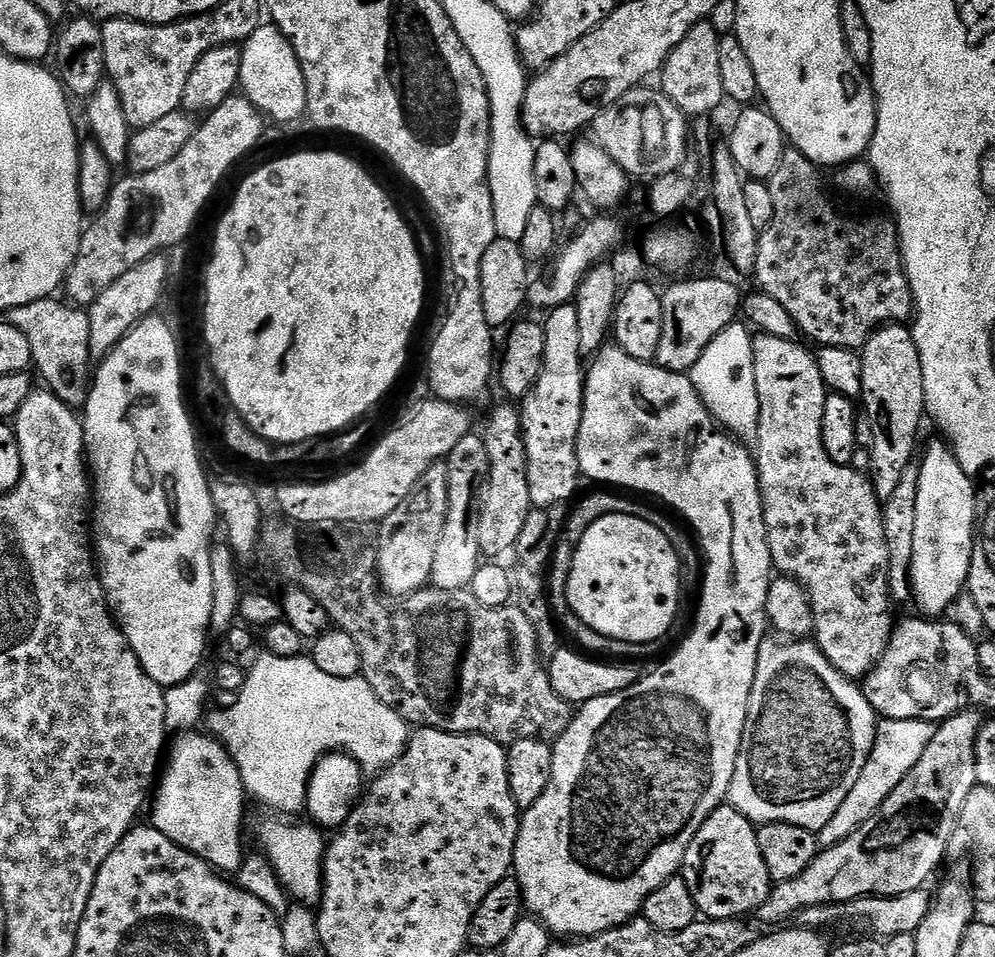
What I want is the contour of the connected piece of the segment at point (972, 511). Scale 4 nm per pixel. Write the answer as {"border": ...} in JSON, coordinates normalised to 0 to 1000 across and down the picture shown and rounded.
{"border":[[[952,463],[934,466],[921,502],[921,540],[917,543],[917,619],[930,645],[952,641],[970,618],[981,561],[983,510],[977,506],[978,498],[967,491]]]}

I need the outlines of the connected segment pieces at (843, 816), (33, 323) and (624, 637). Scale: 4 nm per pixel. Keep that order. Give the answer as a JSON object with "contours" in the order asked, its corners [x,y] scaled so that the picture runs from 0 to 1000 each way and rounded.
{"contours":[[[[885,751],[880,759],[880,770],[878,780],[874,784],[874,792],[870,800],[866,800],[866,809],[862,809],[862,817],[858,817],[858,825],[842,842],[838,855],[830,859],[822,870],[822,878],[828,886],[837,886],[842,880],[854,876],[861,867],[872,858],[877,851],[890,838],[894,830],[898,830],[898,821],[923,800],[923,792],[927,792],[927,787],[931,785],[931,780],[935,780],[935,771],[939,771],[942,758],[937,754],[927,752],[889,752]]],[[[45,311],[38,316],[30,316],[21,322],[11,322],[6,328],[7,338],[15,343],[20,343],[22,349],[26,349],[26,357],[30,357],[30,366],[34,369],[35,388],[40,388],[40,393],[45,397],[45,402],[50,403],[51,410],[59,416],[62,421],[73,428],[83,427],[88,419],[88,408],[90,404],[90,385],[88,379],[94,376],[92,371],[92,354],[90,353],[90,332],[83,321],[63,312]]],[[[621,533],[609,541],[601,541],[601,545],[589,554],[577,579],[570,627],[576,642],[593,659],[627,673],[655,673],[665,668],[679,648],[679,638],[683,635],[683,585],[665,553],[643,539],[630,539],[627,533]]]]}

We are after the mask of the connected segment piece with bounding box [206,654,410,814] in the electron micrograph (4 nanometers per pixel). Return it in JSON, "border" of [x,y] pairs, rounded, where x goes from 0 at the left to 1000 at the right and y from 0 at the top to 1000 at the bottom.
{"border":[[[264,683],[257,695],[247,702],[245,716],[236,724],[233,737],[226,744],[210,743],[208,764],[233,788],[245,818],[245,827],[277,851],[302,851],[307,847],[310,818],[318,797],[332,786],[348,784],[370,809],[381,809],[393,800],[410,780],[412,758],[388,734],[381,731],[376,721],[362,706],[335,708],[320,700],[309,684],[274,685]]]}

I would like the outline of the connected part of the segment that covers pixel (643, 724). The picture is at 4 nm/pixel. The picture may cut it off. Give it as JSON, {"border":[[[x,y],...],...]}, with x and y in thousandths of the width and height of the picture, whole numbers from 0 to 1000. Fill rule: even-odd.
{"border":[[[615,357],[608,358],[607,363],[604,364],[602,368],[598,369],[596,376],[599,377],[597,377],[596,380],[594,377],[593,383],[590,386],[587,395],[587,432],[585,433],[585,445],[581,449],[581,483],[583,484],[584,494],[586,494],[590,501],[592,497],[593,501],[600,502],[600,504],[603,505],[600,507],[603,508],[618,508],[620,511],[636,510],[639,514],[648,514],[651,518],[660,518],[661,521],[668,522],[677,534],[684,535],[684,537],[695,546],[696,554],[704,559],[704,568],[708,572],[708,581],[712,584],[712,590],[708,594],[708,620],[704,623],[704,636],[699,639],[699,653],[696,654],[695,661],[684,671],[683,678],[681,678],[668,694],[661,695],[652,706],[651,703],[644,705],[642,713],[637,717],[633,717],[621,725],[597,729],[593,734],[582,737],[581,743],[576,747],[576,750],[569,759],[567,766],[565,766],[565,768],[563,768],[563,770],[555,777],[555,812],[553,813],[553,821],[549,821],[545,834],[541,834],[541,838],[537,838],[537,842],[526,845],[523,854],[523,870],[519,877],[517,915],[518,918],[522,920],[523,928],[527,931],[528,950],[530,950],[534,956],[538,957],[539,960],[546,961],[548,968],[551,969],[552,975],[558,976],[563,980],[590,980],[592,978],[600,978],[609,972],[620,970],[622,966],[626,966],[636,960],[636,958],[646,950],[649,938],[653,934],[657,934],[657,930],[661,930],[661,926],[665,926],[670,920],[676,918],[676,916],[684,910],[689,888],[693,884],[693,880],[697,880],[697,871],[702,871],[702,867],[710,859],[710,855],[714,855],[714,851],[718,851],[718,846],[725,843],[725,841],[732,836],[732,827],[736,820],[738,805],[740,804],[740,797],[742,796],[742,788],[744,787],[744,781],[746,780],[746,767],[748,766],[748,760],[750,759],[750,746],[752,745],[754,725],[756,724],[756,718],[758,717],[758,704],[760,703],[760,697],[762,696],[762,679],[766,675],[768,668],[770,668],[771,660],[768,659],[773,659],[774,656],[772,651],[772,638],[770,638],[770,621],[774,617],[774,612],[778,605],[776,580],[774,579],[774,571],[772,569],[772,555],[770,554],[770,545],[768,544],[768,526],[764,519],[764,505],[762,504],[760,483],[757,473],[753,471],[753,469],[751,472],[751,470],[744,465],[747,463],[745,463],[741,457],[722,446],[720,440],[716,437],[715,431],[708,425],[706,416],[699,411],[699,405],[695,401],[694,392],[686,389],[674,389],[673,387],[663,383],[663,381],[658,378],[633,374],[622,362]]]}

